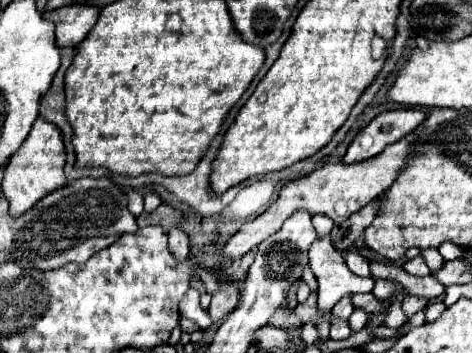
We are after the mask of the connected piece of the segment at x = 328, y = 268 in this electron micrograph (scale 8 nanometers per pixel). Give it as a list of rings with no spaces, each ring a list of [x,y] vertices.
[[[331,235],[315,239],[309,249],[309,267],[319,283],[319,309],[331,311],[345,295],[371,293],[375,281],[357,277],[345,263],[343,255],[331,243]]]

